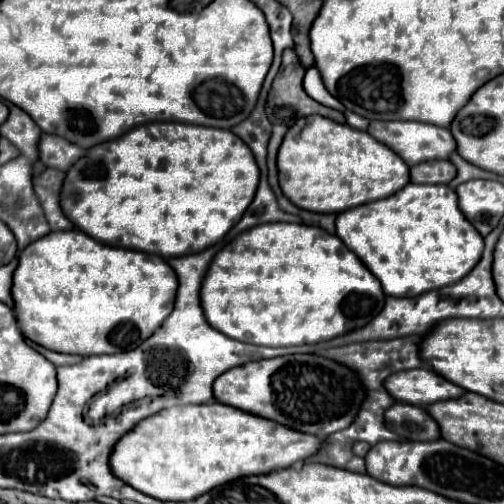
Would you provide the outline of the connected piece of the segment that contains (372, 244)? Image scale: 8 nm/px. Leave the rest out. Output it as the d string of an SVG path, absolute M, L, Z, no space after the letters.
M409 182L397 194L337 214L337 236L381 282L387 296L421 296L459 282L483 254L483 238L465 220L449 186Z

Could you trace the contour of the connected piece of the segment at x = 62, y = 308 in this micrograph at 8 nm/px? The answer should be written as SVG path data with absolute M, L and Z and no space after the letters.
M81 230L49 232L29 244L19 254L19 266L13 276L13 300L17 324L29 340L55 350L79 356L117 354L137 348L171 314L177 292L175 270L157 254L113 248L89 238Z

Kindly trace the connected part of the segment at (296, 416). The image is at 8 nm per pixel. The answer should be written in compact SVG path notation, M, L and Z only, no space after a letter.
M285 354L227 370L215 380L213 394L221 404L265 416L299 432L327 438L353 422L367 390L361 376L341 362L317 354Z

